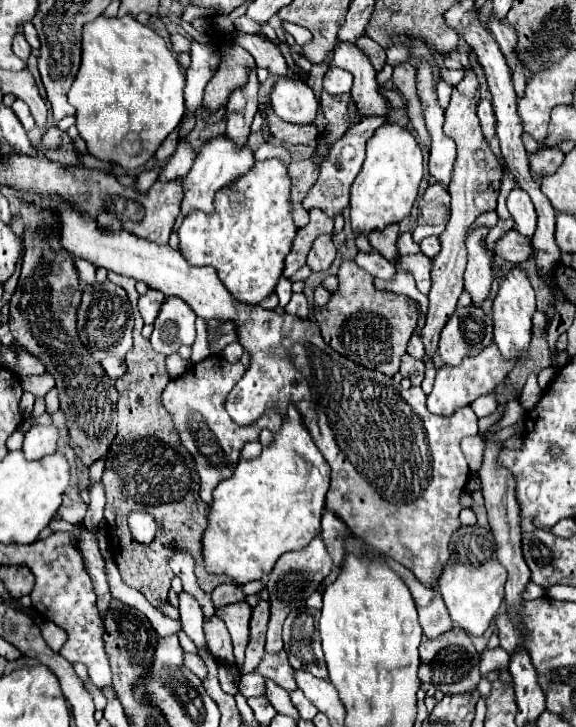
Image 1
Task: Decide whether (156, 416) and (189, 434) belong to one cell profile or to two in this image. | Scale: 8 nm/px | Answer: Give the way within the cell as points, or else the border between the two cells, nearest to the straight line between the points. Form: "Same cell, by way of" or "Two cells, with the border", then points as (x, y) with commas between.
Two cells, with the border (171, 380), (162, 393), (162, 403), (174, 420), (174, 425), (182, 445), (194, 458), (196, 469), (200, 476), (199, 496), (209, 506)

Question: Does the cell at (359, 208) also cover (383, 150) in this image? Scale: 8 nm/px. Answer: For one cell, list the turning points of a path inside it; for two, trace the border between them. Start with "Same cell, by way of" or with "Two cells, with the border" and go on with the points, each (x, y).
Same cell, by way of (366, 190)

